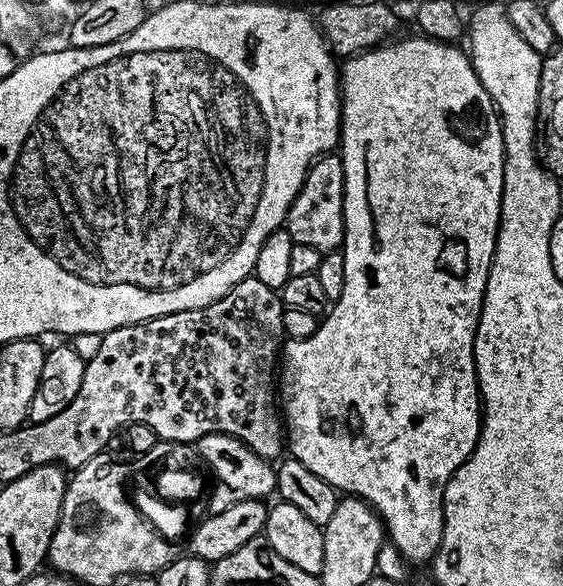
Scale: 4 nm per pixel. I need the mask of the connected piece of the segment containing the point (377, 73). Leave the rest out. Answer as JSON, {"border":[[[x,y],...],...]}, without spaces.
{"border":[[[418,36],[419,38],[403,38],[400,42],[388,41],[386,44],[377,46],[373,50],[364,50],[361,54],[348,57],[347,63],[341,66],[341,97],[343,100],[343,121],[341,123],[341,157],[345,168],[345,236],[341,253],[345,260],[345,288],[341,296],[330,307],[329,313],[320,321],[317,332],[305,340],[291,340],[286,343],[281,354],[281,381],[277,390],[281,395],[281,417],[285,423],[285,438],[289,443],[290,457],[297,459],[309,472],[317,472],[321,480],[325,480],[337,492],[347,496],[360,498],[362,502],[371,505],[380,520],[386,537],[399,549],[399,554],[407,562],[430,563],[435,557],[437,548],[441,544],[443,535],[443,493],[453,476],[453,472],[473,452],[473,448],[479,439],[479,423],[481,421],[481,399],[479,397],[479,381],[475,375],[475,333],[483,307],[485,288],[491,271],[491,261],[495,255],[495,241],[499,235],[499,213],[503,203],[503,124],[499,120],[499,112],[495,101],[485,92],[477,72],[473,68],[468,51],[458,50],[458,45],[450,42],[440,42],[437,38]]]}

